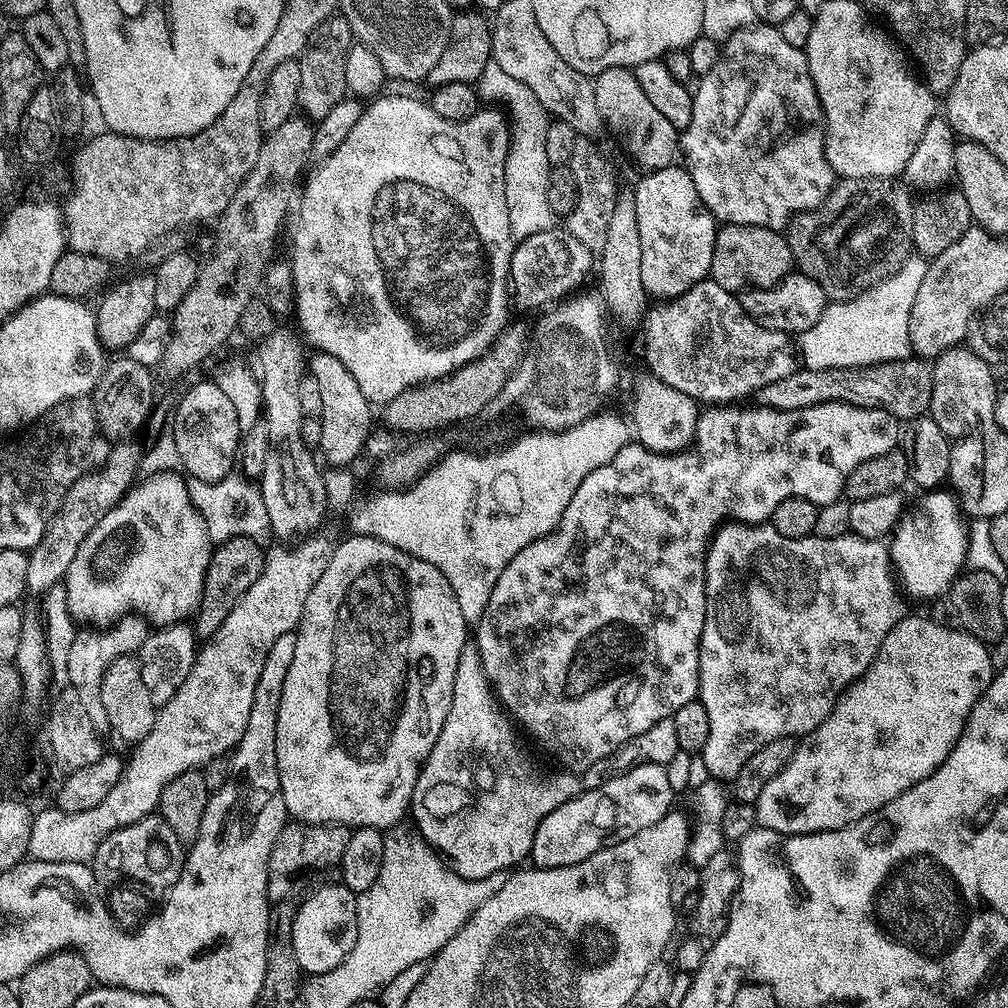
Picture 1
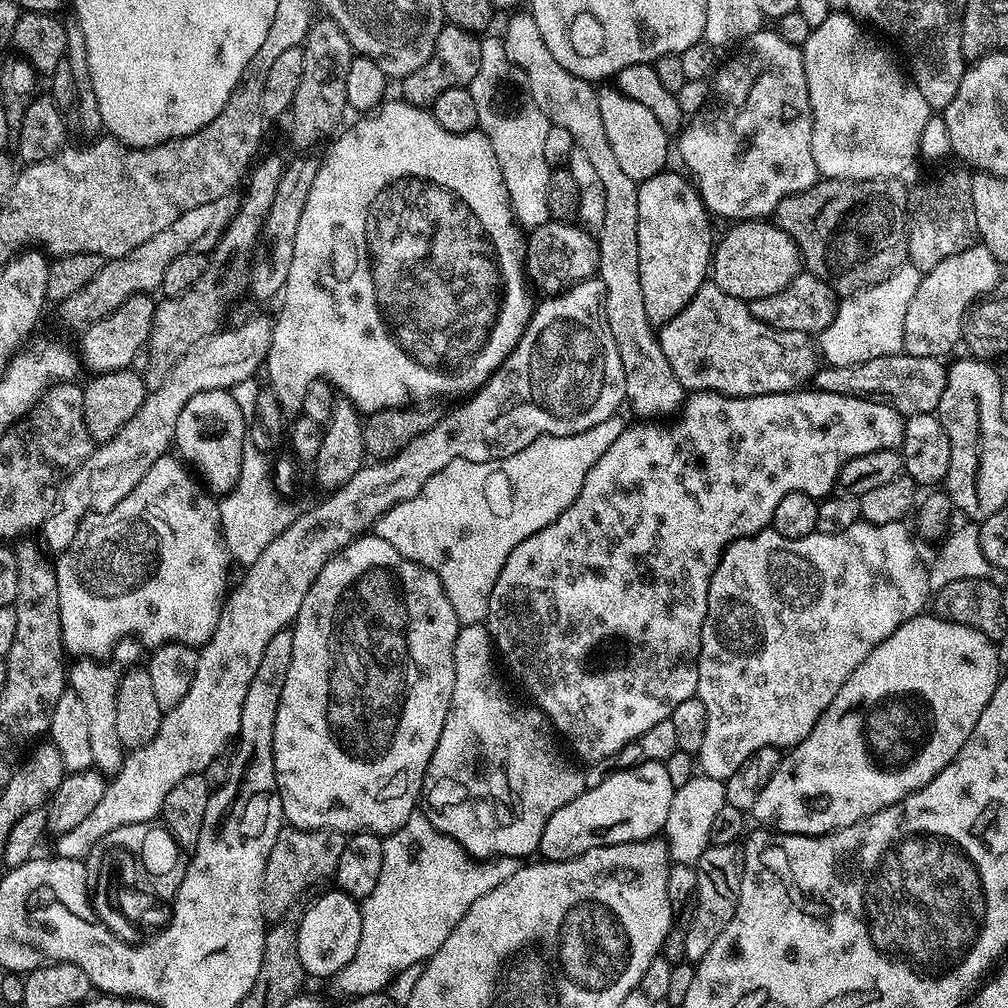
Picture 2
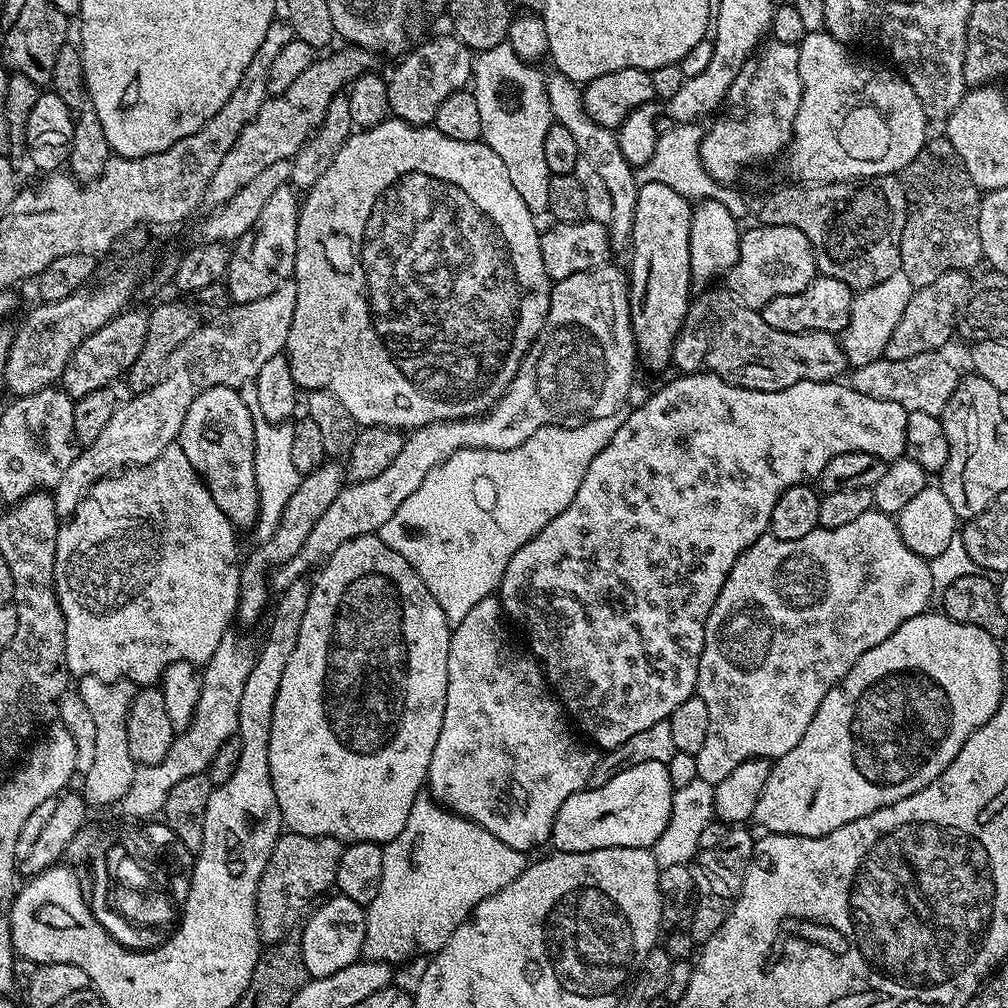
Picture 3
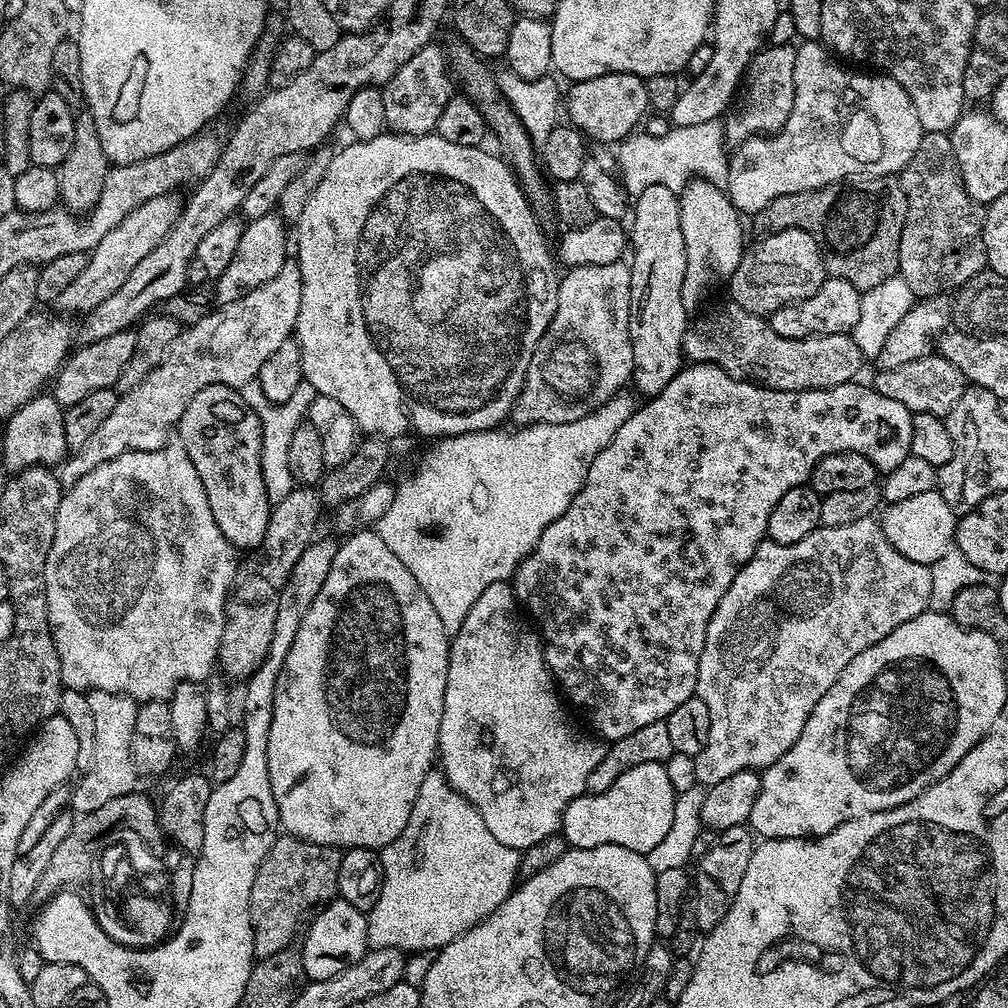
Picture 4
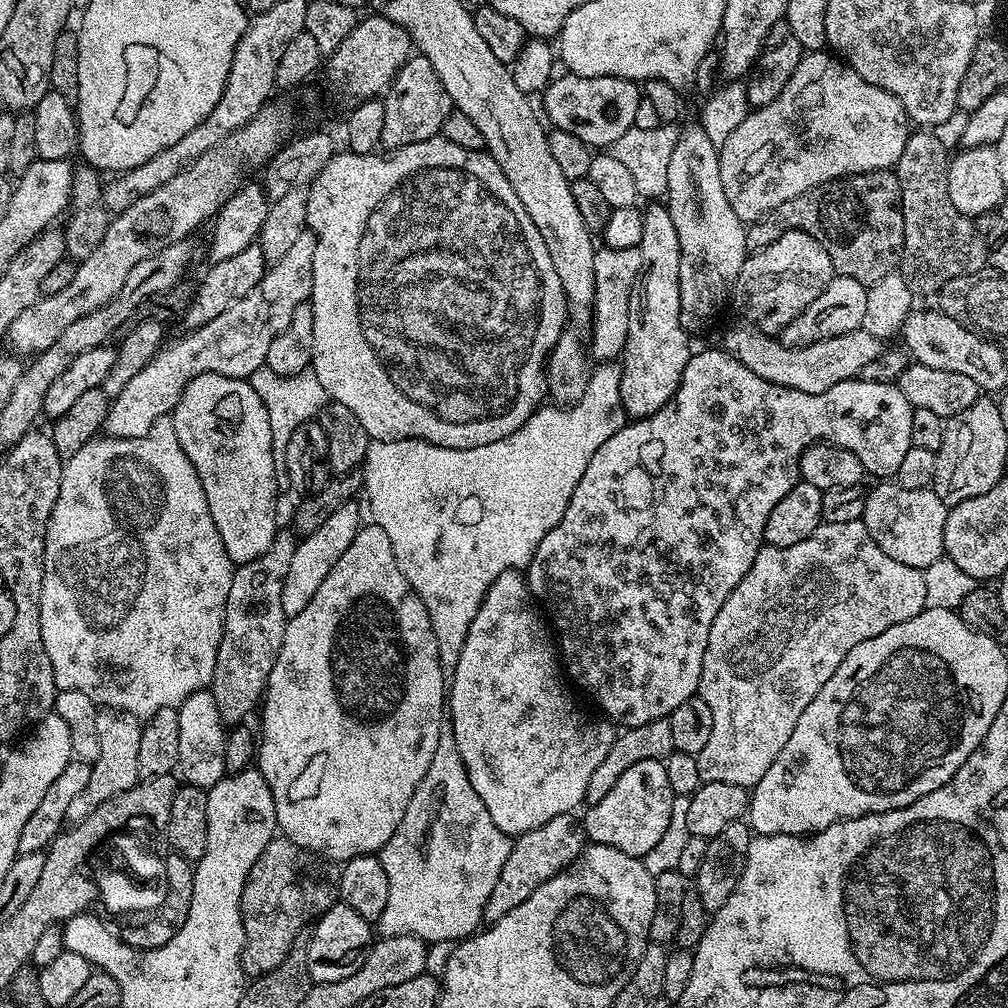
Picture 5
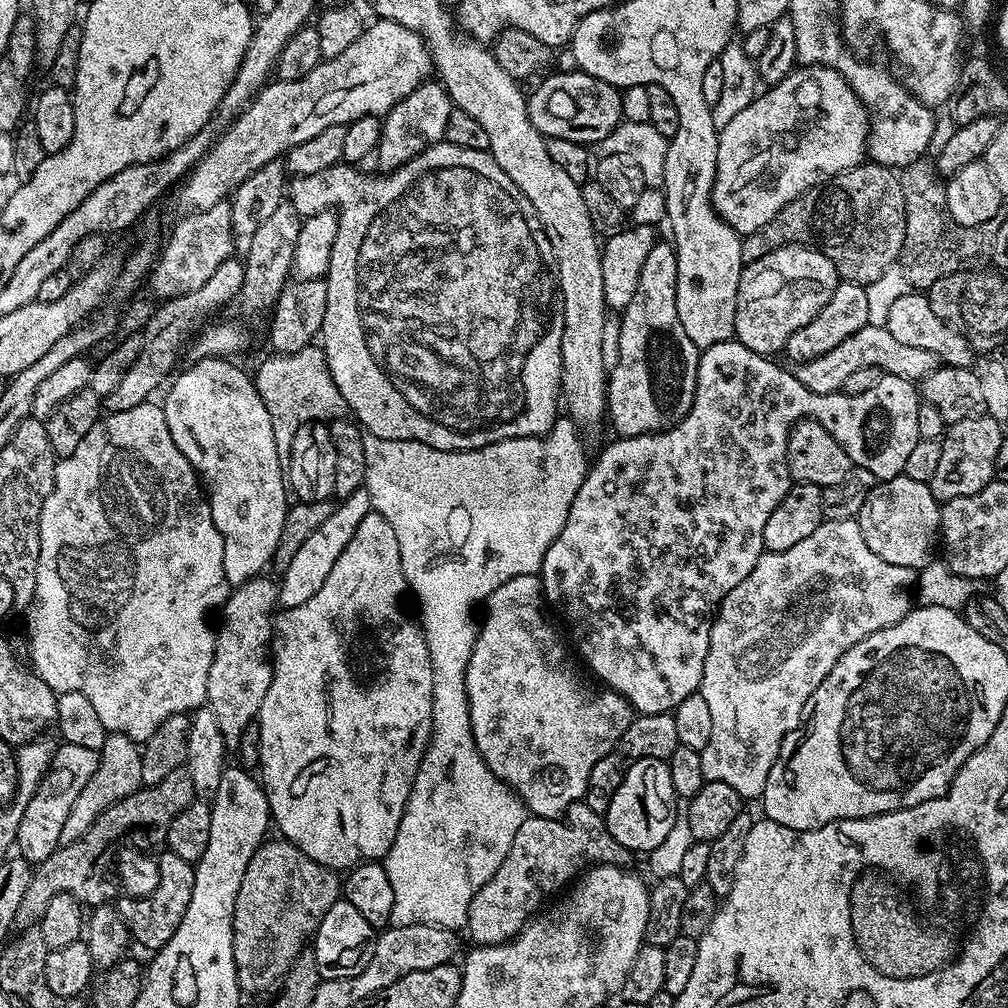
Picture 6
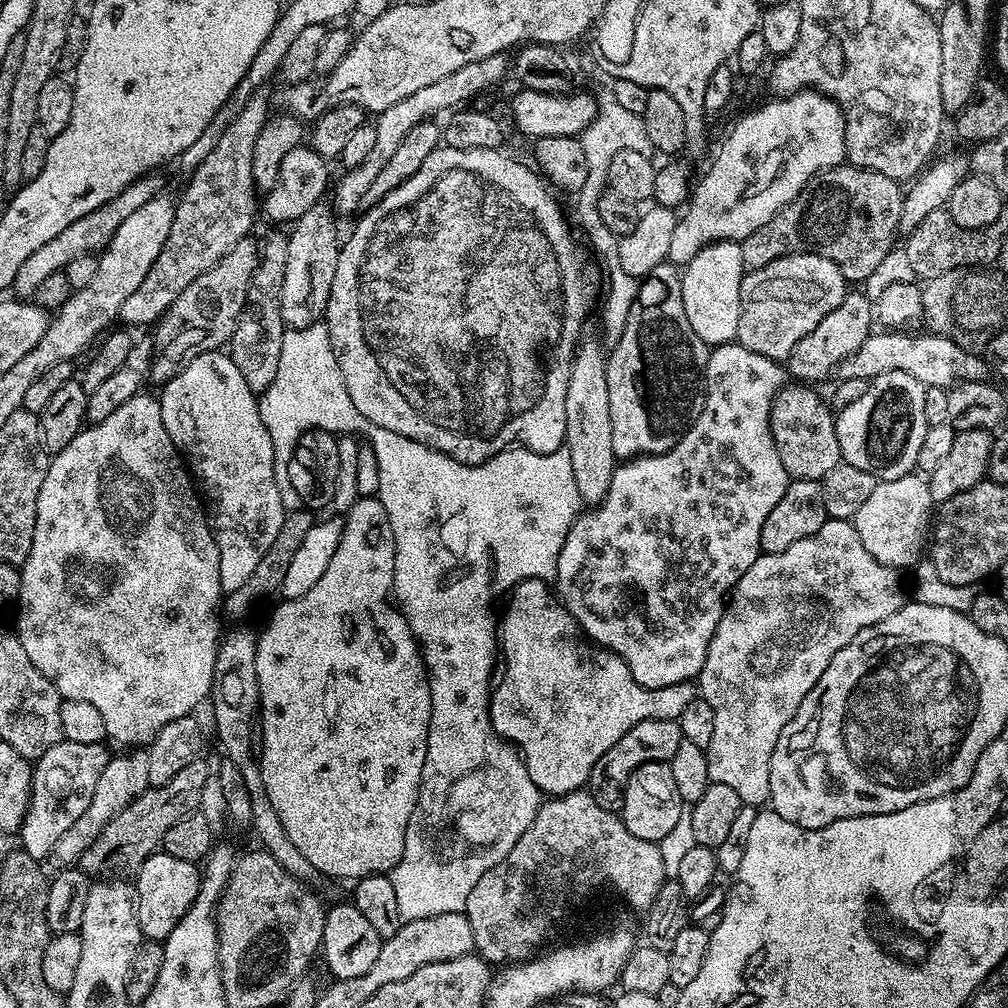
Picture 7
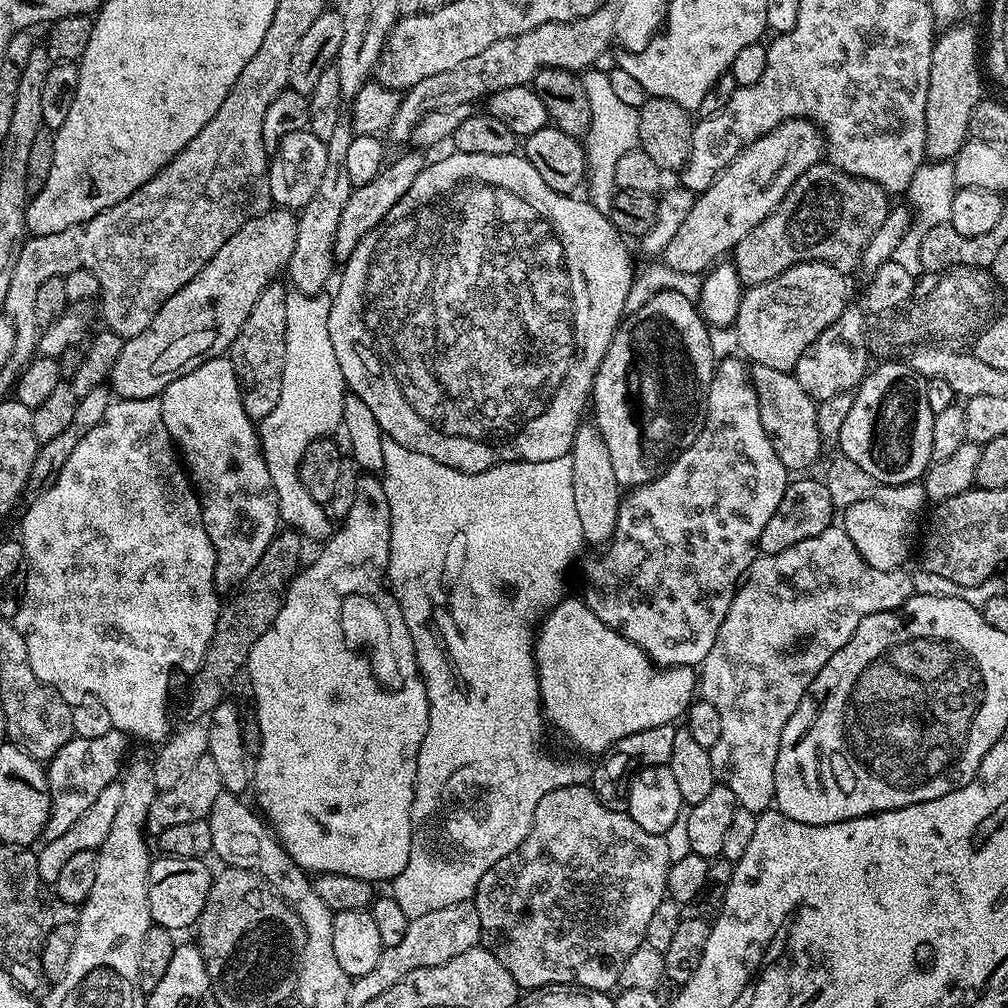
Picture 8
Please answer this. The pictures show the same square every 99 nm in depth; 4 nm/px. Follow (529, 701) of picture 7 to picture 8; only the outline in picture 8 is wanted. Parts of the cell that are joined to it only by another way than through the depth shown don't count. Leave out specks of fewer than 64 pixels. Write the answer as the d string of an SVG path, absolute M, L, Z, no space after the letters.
M565 598L553 608L548 609L535 629L534 651L536 654L536 677L540 683L540 702L544 709L544 719L551 727L553 724L580 752L603 754L618 742L622 742L622 738L630 738L630 734L638 734L638 730L650 730L650 726L676 724L679 721L679 716L681 719L687 713L692 701L697 699L698 696L698 672L695 667L661 668L659 664L654 664L652 659L634 642L630 642L618 630L606 626L606 622L602 622L602 618L598 618L598 614L594 614L594 610L590 610L590 606L586 606L583 599L580 598L576 598L576 600Z

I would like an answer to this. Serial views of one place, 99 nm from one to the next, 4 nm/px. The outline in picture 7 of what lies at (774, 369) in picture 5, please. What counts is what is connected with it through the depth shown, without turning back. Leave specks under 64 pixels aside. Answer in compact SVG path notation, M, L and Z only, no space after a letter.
M904 330L873 331L872 335L866 338L866 342L862 342L858 350L854 350L854 354L850 354L841 362L838 369L839 379L862 378L870 382L882 374L901 372L910 374L910 378L918 378L918 382L925 388L938 386L949 389L954 384L967 380L982 380L989 375L983 358L967 352L959 344L959 339L936 330L928 331L932 332L920 332L917 336L908 336L912 334Z

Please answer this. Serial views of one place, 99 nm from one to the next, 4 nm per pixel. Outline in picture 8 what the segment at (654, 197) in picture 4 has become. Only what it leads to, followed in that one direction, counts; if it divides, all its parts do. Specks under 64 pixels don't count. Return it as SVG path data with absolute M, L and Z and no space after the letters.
M670 289L657 293L641 308L631 309L625 315L624 319L621 320L620 326L613 334L610 346L602 358L602 366L598 366L596 380L592 383L590 404L593 409L596 407L594 423L598 431L602 434L607 448L610 449L610 462L614 465L614 475L617 476L618 482L625 489L640 488L643 484L648 484L652 480L655 480L677 456L682 455L692 445L694 438L698 438L698 434L702 434L702 426L708 413L710 382L712 381L718 363L718 360L712 354L711 342L712 333L709 325L706 323L704 317L701 316L699 307L694 303L694 300Z

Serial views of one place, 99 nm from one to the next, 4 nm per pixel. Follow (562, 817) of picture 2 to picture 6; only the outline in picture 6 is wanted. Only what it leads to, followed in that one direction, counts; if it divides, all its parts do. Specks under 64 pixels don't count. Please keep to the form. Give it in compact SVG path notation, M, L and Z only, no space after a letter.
M642 758L630 766L622 778L622 786L610 798L608 808L603 812L604 824L614 842L618 842L629 853L647 854L670 834L670 826L676 821L678 797L674 782L670 782L670 770L667 763L658 758Z

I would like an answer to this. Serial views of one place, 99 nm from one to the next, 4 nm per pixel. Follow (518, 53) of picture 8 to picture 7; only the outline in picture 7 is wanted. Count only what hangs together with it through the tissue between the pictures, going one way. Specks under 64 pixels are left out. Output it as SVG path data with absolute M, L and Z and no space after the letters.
M499 52L490 58L470 62L466 66L462 66L462 70L454 70L454 74L446 74L446 78L438 78L438 82L433 82L430 86L422 86L422 90L410 94L410 98L402 98L402 102L394 102L394 106L390 106L384 112L379 113L374 120L376 126L374 147L370 149L370 154L366 154L366 162L349 168L343 173L345 176L341 178L336 186L335 211L343 217L342 215L350 215L356 207L361 207L366 190L370 190L374 178L378 178L379 172L386 167L386 162L390 162L390 157L398 150L398 146L402 146L403 139L406 138L406 134L410 134L410 130L414 126L418 126L423 120L436 118L439 112L448 114L461 106L467 105L479 94L494 89L492 87L507 72L509 75L509 57L505 53Z

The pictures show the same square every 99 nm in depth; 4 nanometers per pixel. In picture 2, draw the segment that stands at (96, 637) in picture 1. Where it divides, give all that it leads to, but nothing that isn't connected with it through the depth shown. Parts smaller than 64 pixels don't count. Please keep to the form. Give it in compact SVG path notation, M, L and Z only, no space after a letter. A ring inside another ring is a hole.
M131 639L122 640L115 647L114 659L111 662L80 658L73 663L76 665L73 668L71 665L66 672L67 687L74 694L78 694L90 722L92 767L106 778L116 776L118 770L122 770L126 755L122 738L118 738L118 686L124 673L137 663L135 647L137 648L137 645ZM112 662L113 664L108 664Z

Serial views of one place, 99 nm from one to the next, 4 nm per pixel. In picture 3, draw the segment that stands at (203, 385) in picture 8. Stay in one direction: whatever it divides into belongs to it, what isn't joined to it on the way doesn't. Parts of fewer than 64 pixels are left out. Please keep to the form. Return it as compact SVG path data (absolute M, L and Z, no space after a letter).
M218 386L208 388L190 402L178 437L180 449L210 490L210 498L240 530L251 529L260 513L254 474L255 424L237 389Z

